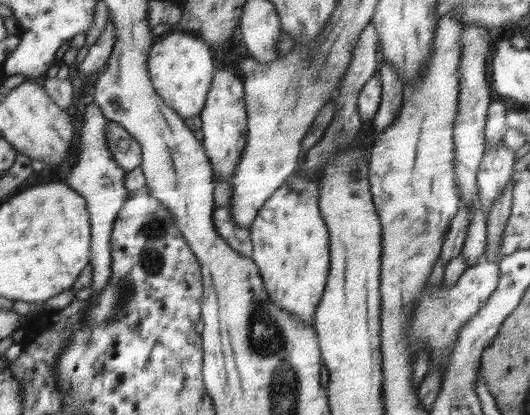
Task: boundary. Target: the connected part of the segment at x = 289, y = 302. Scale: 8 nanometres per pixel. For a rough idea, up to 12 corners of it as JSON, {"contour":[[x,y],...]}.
{"contour":[[292,175],[250,228],[267,298],[314,325],[331,261],[318,184]]}

